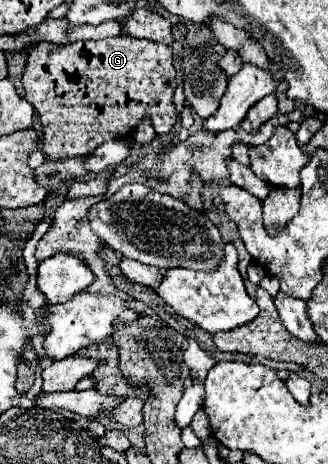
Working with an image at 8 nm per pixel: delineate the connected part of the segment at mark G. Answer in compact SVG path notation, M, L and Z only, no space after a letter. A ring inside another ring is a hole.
M118 35L118 37L110 37L110 39L102 39L102 41L74 41L68 45L56 45L56 43L38 43L34 49L28 51L28 63L26 63L26 71L22 77L22 85L24 85L24 99L28 99L28 103L34 105L34 109L40 113L40 123L42 123L42 151L50 161L64 161L64 159L72 159L72 157L82 157L88 155L90 151L94 151L98 145L110 141L110 139L124 139L128 135L134 133L136 125L144 119L148 119L154 127L154 131L158 135L166 135L174 123L176 123L176 109L172 103L172 95L176 89L176 71L172 65L172 47L168 45L158 45L158 43L148 43L148 41L140 41L128 35Z

